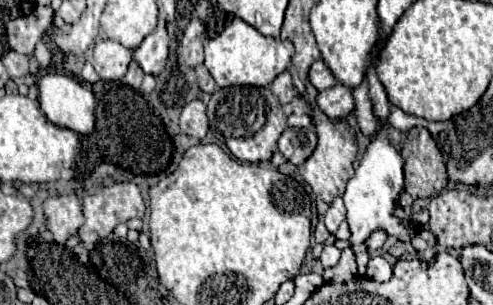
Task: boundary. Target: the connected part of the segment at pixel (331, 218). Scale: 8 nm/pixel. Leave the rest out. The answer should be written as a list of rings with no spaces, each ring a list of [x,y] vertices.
[[[338,196],[328,207],[326,211],[326,217],[324,217],[324,223],[326,223],[326,229],[331,234],[335,235],[340,224],[346,220],[346,208],[342,197]]]

